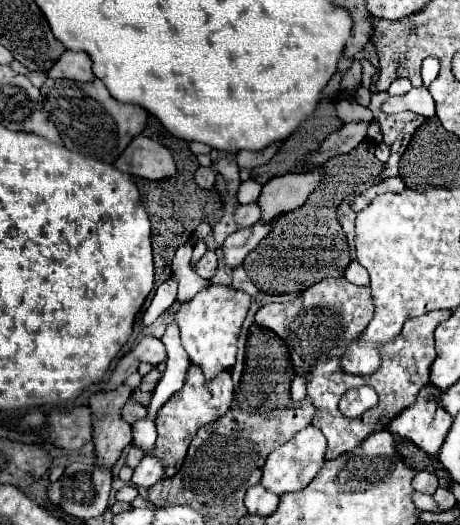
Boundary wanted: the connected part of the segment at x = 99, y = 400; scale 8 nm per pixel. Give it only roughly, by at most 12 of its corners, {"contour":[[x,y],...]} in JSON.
{"contour":[[131,388],[89,398],[95,464],[111,470],[131,426],[119,416]]}

